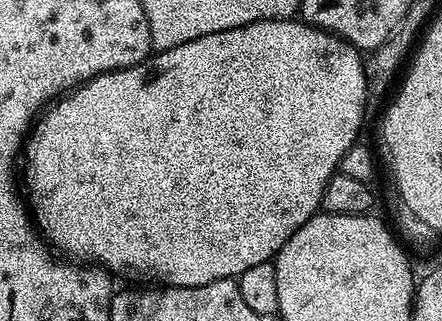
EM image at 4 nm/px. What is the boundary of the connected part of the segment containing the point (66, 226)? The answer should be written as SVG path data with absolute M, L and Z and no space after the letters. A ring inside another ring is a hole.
M296 18L287 20L259 20L246 26L238 26L234 30L222 30L214 34L206 34L202 38L194 38L190 42L182 42L182 46L174 46L165 52L155 54L143 60L141 64L135 64L132 68L123 68L117 72L98 74L90 78L85 84L71 89L67 94L59 97L55 102L47 105L40 113L38 119L33 123L22 149L22 184L28 187L27 199L30 201L30 212L34 217L34 223L43 239L57 253L71 258L76 262L95 262L103 266L109 273L117 277L125 276L128 282L147 282L152 286L167 286L169 288L189 288L190 286L206 286L206 282L218 282L219 280L230 280L242 274L242 270L250 270L250 266L267 264L282 250L282 246L294 233L307 222L311 216L320 212L320 199L326 190L326 182L340 167L346 150L350 150L352 144L357 143L360 127L364 124L364 104L368 100L368 77L366 75L366 64L361 53L339 36L333 36L331 32L323 32L321 28L314 28Z

